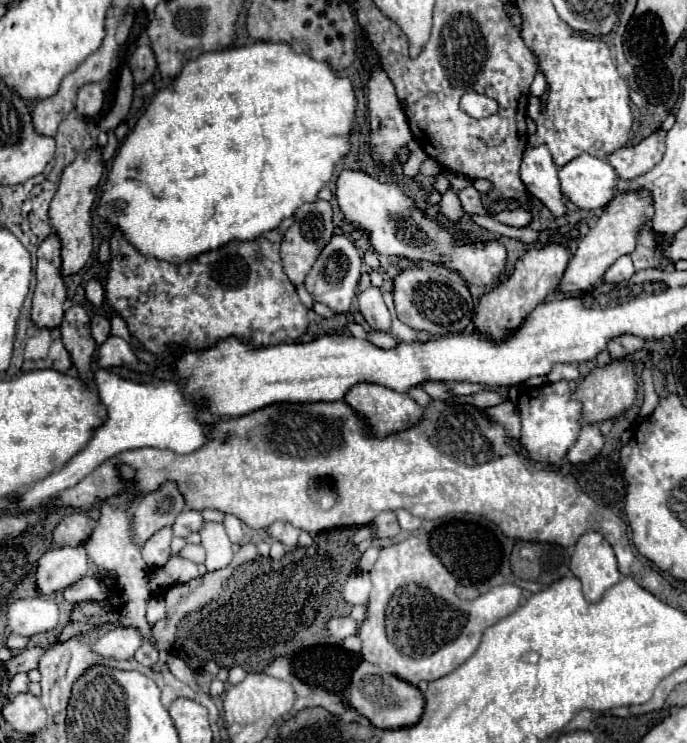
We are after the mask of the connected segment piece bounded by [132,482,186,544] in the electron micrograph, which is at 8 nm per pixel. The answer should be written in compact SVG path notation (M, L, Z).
M164 482L158 490L138 498L132 508L134 536L144 544L154 532L164 526L172 526L174 518L186 508L184 496L180 494L176 482Z

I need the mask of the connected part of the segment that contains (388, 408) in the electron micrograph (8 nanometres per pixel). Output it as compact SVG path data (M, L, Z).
M356 384L354 388L348 390L348 394L344 396L344 402L348 406L352 406L352 410L356 410L356 414L364 414L364 418L368 418L368 426L370 426L374 438L386 438L388 434L408 430L414 424L418 424L424 414L424 408L418 406L408 394L400 394L400 392L394 392L394 390L390 390L386 386L378 386L378 384Z

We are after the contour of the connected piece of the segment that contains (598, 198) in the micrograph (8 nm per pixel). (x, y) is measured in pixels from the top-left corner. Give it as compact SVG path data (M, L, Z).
M580 154L558 170L562 192L582 210L606 208L616 194L618 174L608 160Z

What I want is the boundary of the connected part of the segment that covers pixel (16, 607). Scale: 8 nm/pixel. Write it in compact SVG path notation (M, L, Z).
M36 596L30 600L16 600L10 604L6 620L8 630L22 636L34 636L40 632L54 630L58 624L60 608L52 598Z

